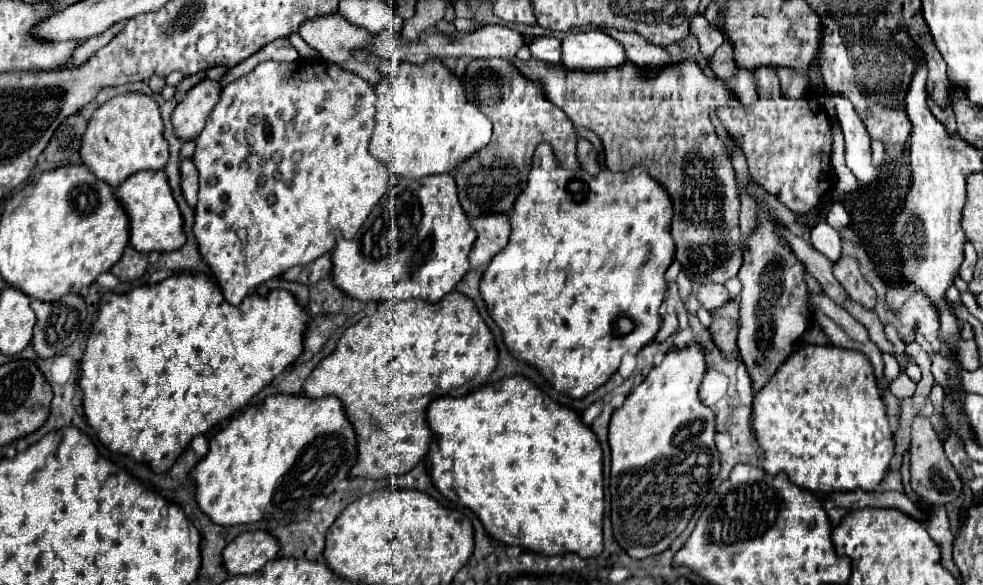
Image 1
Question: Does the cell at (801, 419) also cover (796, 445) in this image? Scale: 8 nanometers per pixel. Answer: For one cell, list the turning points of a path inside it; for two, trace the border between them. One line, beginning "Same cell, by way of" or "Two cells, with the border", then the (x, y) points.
Same cell, by way of (784, 430), (791, 442)

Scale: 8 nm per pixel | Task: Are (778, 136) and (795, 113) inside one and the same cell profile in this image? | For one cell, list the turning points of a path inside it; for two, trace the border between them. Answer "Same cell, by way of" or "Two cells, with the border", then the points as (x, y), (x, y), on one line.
Same cell, by way of (786, 122)

